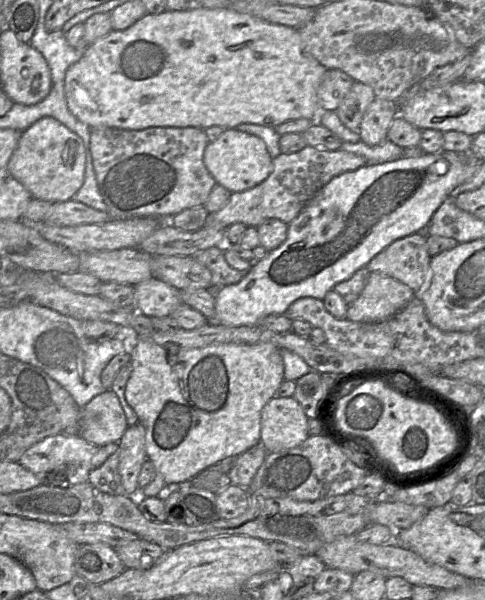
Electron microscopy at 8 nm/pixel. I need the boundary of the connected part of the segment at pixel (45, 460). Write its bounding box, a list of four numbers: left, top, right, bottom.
[19,432,98,486]

